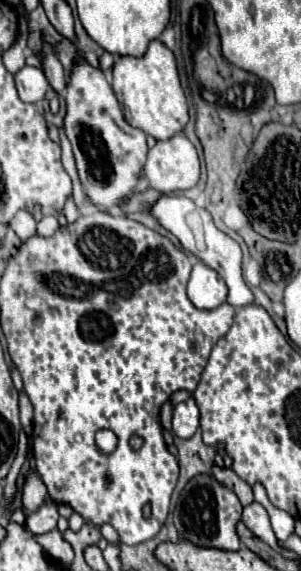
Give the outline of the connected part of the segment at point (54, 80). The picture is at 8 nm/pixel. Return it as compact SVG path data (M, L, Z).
M44 44L44 74L52 86L52 90L56 94L62 94L66 88L66 76L64 76L64 68L60 64L60 60L56 58L56 54L52 52L52 48L48 44Z

